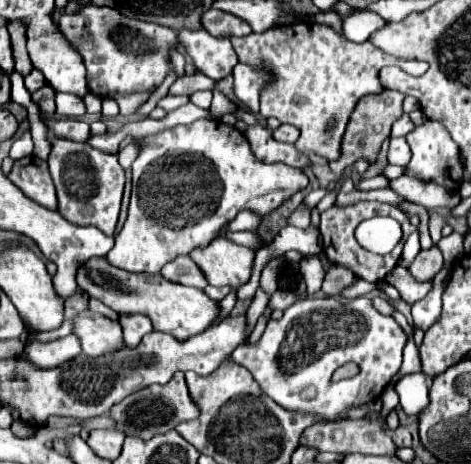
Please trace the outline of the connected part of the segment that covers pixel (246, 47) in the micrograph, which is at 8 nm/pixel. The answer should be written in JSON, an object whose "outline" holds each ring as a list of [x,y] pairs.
{"outline":[[[305,21],[271,27],[263,33],[251,33],[245,37],[231,37],[231,41],[235,41],[235,53],[241,63],[265,65],[277,77],[261,93],[261,115],[277,117],[281,123],[295,125],[301,131],[301,137],[295,143],[299,151],[305,155],[317,153],[329,161],[339,157],[341,137],[357,101],[363,95],[385,91],[379,81],[379,71],[383,67],[399,65],[411,75],[423,75],[429,69],[427,63],[397,59],[369,41],[353,43],[331,27]]]}

